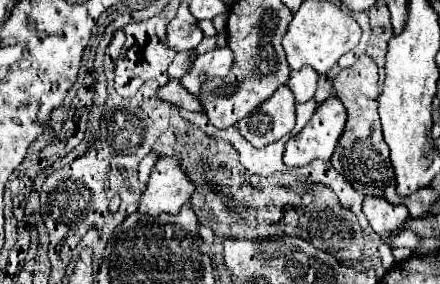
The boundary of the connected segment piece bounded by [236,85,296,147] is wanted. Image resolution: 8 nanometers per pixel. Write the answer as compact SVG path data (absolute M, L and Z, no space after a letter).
M280 85L268 101L258 105L248 117L240 119L236 127L252 147L266 147L294 129L294 105L292 91L286 85Z

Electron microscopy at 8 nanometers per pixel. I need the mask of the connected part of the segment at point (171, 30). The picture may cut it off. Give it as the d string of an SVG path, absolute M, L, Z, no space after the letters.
M182 3L178 7L176 17L168 25L168 31L166 31L166 47L172 49L172 51L176 51L176 53L188 51L190 53L190 67L192 67L192 61L196 59L194 51L196 51L198 43L202 41L202 37L204 35L200 33L200 29L196 29L196 19L190 15L188 5Z

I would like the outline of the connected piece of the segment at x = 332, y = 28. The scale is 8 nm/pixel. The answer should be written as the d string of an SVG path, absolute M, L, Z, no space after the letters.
M302 1L298 11L294 11L294 19L288 25L288 31L282 39L282 47L286 51L286 59L290 69L302 69L304 65L314 67L320 75L326 75L328 69L348 51L352 51L360 41L362 29L360 25L336 7L330 1Z

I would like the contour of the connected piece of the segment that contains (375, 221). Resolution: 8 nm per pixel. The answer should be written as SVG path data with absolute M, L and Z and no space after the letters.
M366 195L362 211L366 213L370 227L378 235L386 235L386 233L396 231L408 219L408 209L404 205L392 205L384 197Z

